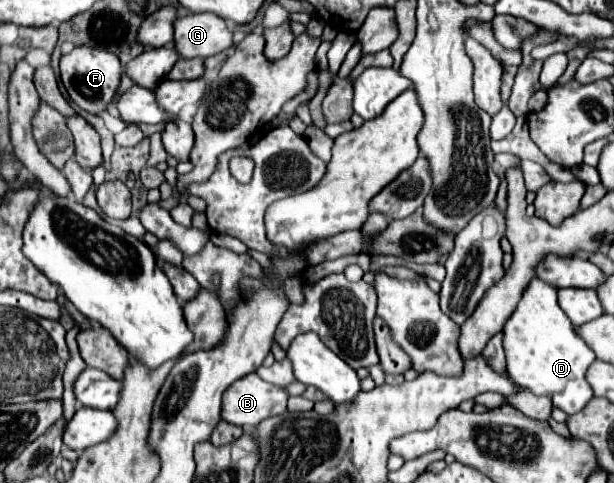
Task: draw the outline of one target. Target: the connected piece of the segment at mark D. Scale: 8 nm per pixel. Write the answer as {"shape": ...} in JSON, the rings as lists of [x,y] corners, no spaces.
{"shape":[[[533,278],[529,282],[515,312],[509,316],[509,320],[503,326],[503,348],[507,356],[507,374],[511,376],[511,380],[523,388],[529,388],[533,394],[549,396],[553,400],[553,406],[561,408],[565,414],[577,414],[593,398],[591,386],[587,386],[585,380],[585,372],[587,366],[591,366],[591,362],[595,360],[595,354],[575,334],[575,326],[557,304],[557,288],[553,288],[551,284],[539,278]]]}

